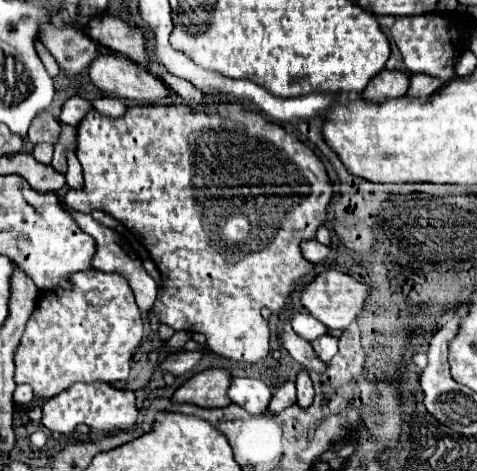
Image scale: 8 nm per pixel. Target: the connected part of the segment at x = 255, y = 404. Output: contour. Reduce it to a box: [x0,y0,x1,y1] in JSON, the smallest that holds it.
[227,378,271,414]

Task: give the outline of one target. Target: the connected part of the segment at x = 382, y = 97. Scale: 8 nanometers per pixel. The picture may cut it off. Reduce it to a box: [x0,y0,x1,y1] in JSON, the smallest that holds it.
[361,70,409,102]

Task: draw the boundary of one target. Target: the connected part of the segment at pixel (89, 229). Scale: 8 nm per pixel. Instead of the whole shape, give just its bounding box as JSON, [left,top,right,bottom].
[71,212,157,314]

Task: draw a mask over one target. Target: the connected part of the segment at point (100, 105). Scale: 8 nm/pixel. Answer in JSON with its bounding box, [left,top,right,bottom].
[93,98,127,118]

